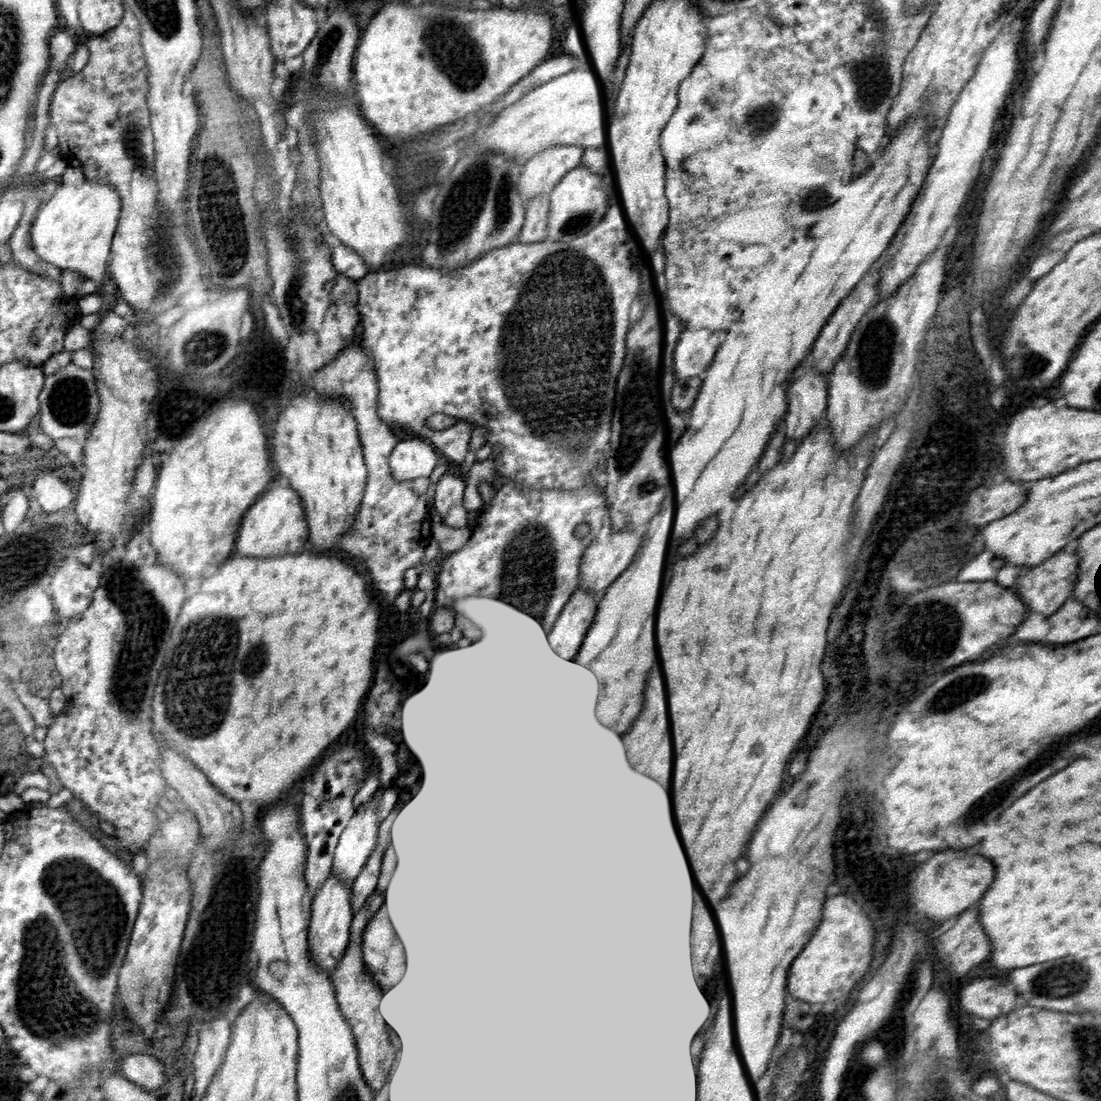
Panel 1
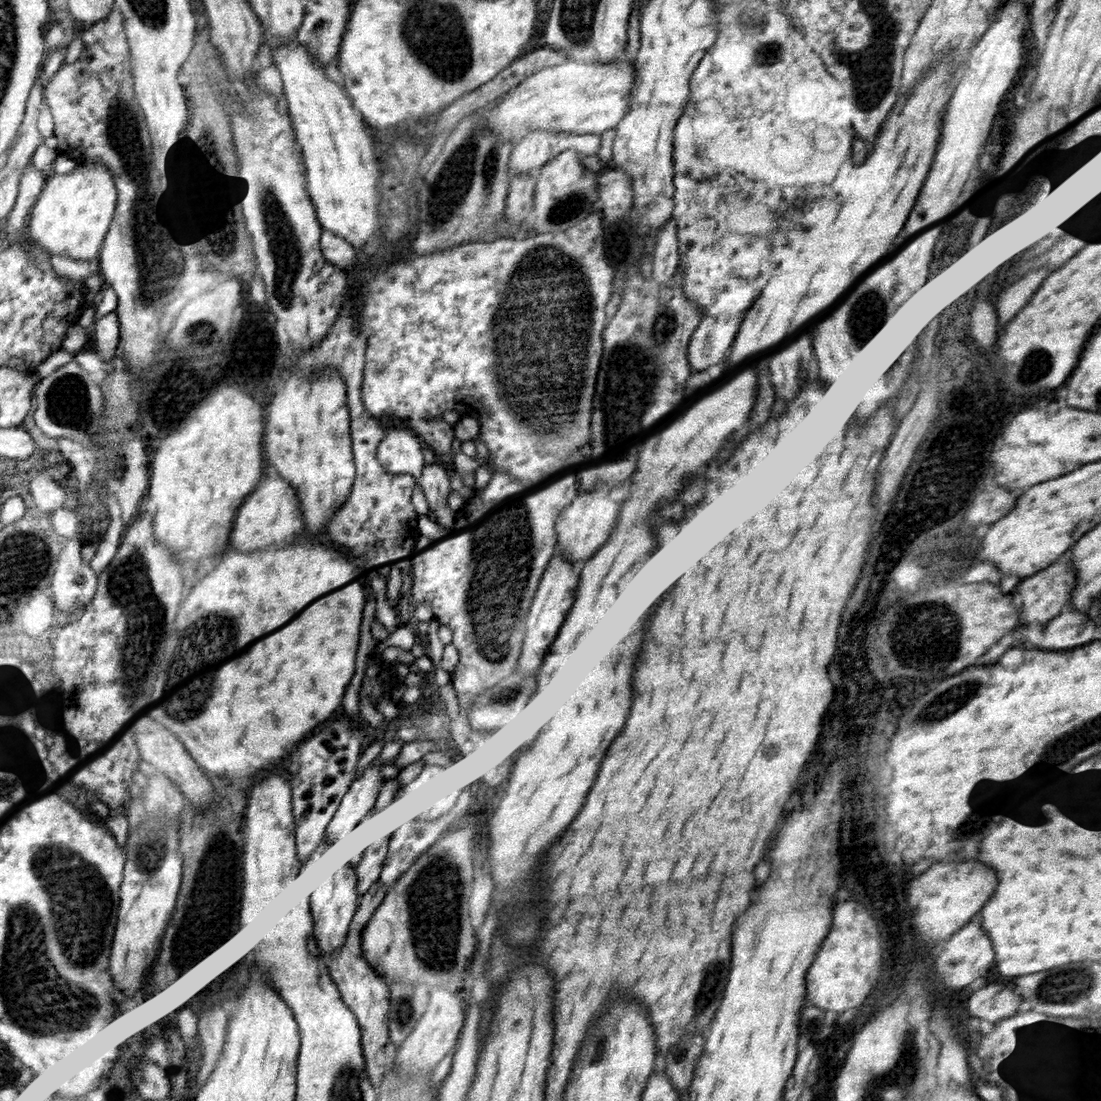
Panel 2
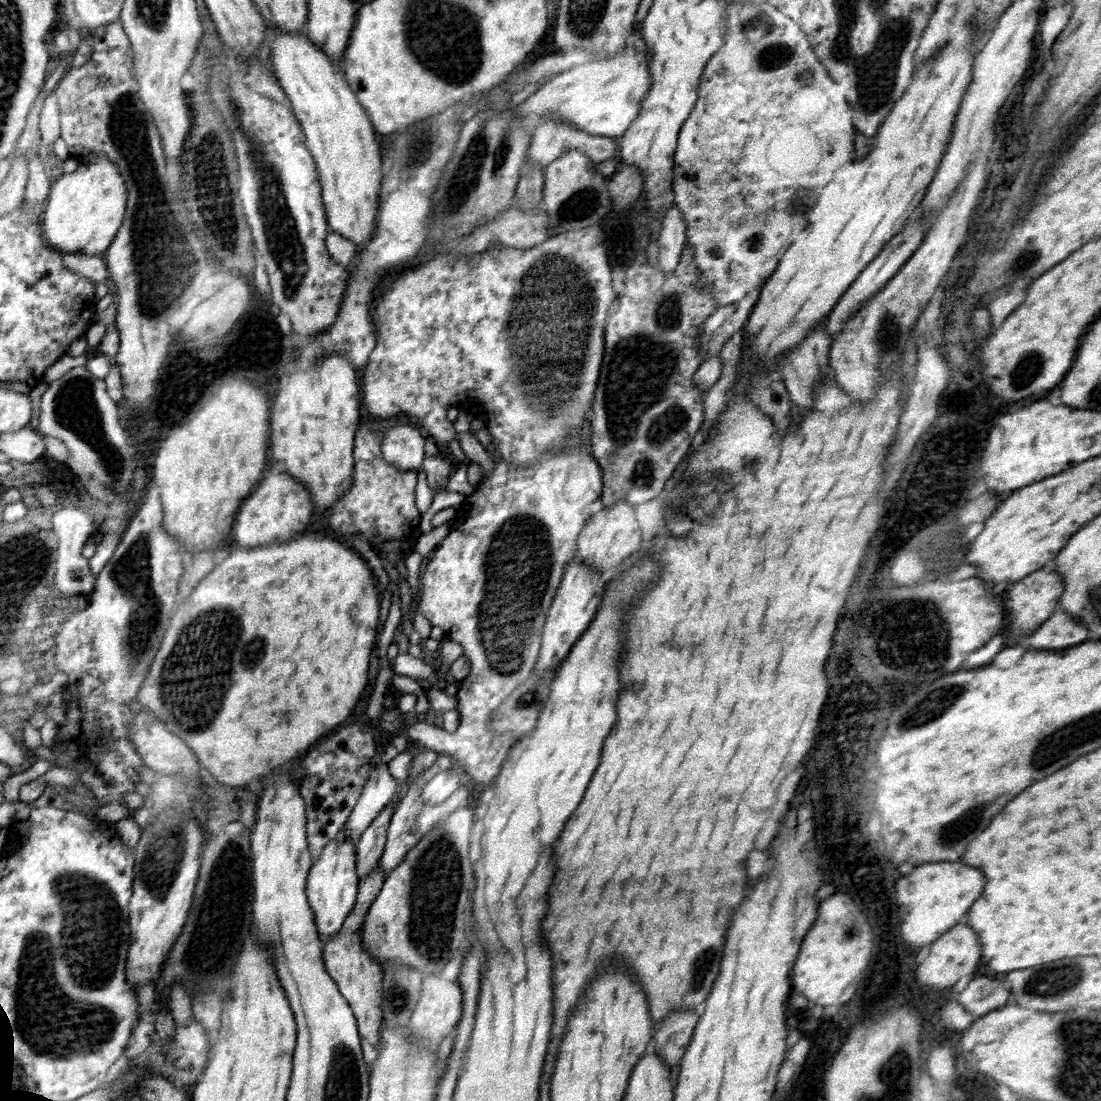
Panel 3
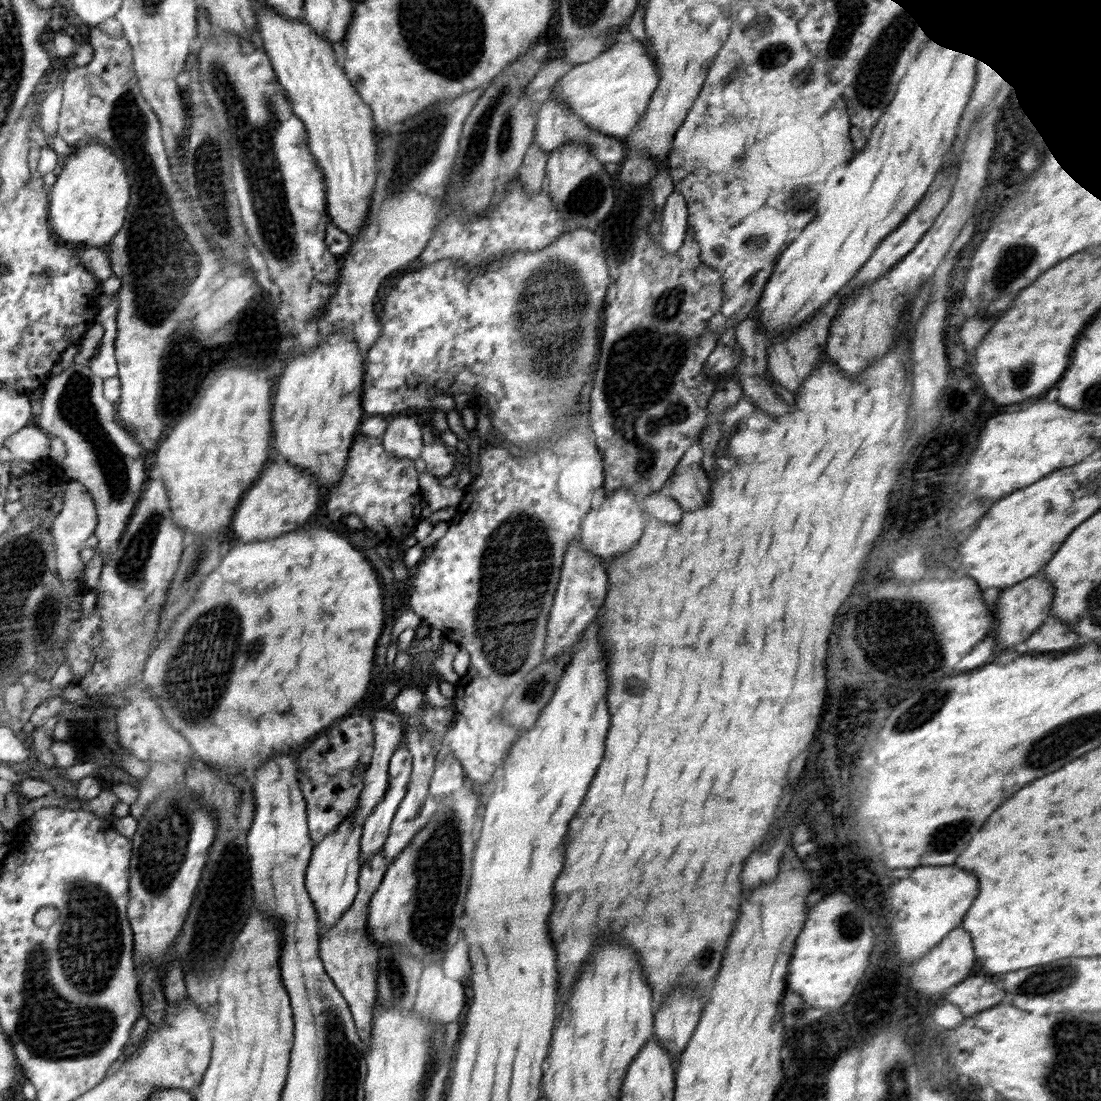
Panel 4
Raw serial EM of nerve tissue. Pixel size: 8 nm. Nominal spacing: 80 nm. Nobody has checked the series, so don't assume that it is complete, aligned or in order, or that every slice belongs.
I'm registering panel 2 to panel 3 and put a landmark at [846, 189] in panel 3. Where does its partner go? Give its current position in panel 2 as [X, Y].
[842, 188]

